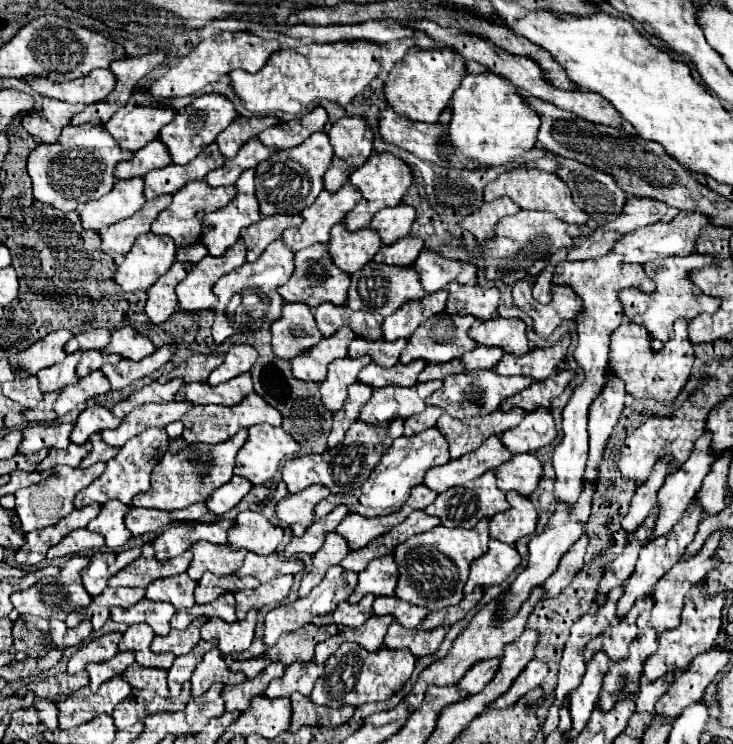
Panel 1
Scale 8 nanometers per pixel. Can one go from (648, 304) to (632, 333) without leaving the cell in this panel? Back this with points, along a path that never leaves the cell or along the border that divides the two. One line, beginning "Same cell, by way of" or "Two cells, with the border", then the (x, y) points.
Two cells, with the border (625, 319), (645, 327), (649, 332), (649, 337), (652, 339), (651, 347), (654, 351)

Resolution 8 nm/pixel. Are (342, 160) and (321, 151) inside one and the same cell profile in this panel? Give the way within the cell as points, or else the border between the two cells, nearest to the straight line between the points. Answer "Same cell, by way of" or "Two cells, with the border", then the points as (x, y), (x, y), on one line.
Two cells, with the border (324, 190), (323, 175), (325, 174), (326, 168), (330, 167), (334, 155), (333, 147), (331, 147), (331, 143), (329, 143), (328, 135)

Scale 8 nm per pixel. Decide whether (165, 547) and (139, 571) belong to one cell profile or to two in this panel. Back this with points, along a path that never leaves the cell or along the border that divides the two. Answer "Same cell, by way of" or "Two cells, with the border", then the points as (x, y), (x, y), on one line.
Two cells, with the border (152, 543), (154, 547), (154, 556), (160, 562), (165, 562), (169, 559), (174, 559), (175, 557), (182, 555), (185, 551), (190, 550)

